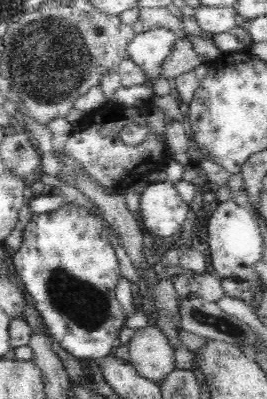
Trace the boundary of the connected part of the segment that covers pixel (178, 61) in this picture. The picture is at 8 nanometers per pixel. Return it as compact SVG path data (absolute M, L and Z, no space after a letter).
M179 35L171 55L161 64L160 75L165 79L175 79L201 64L199 54L194 50L192 42Z

